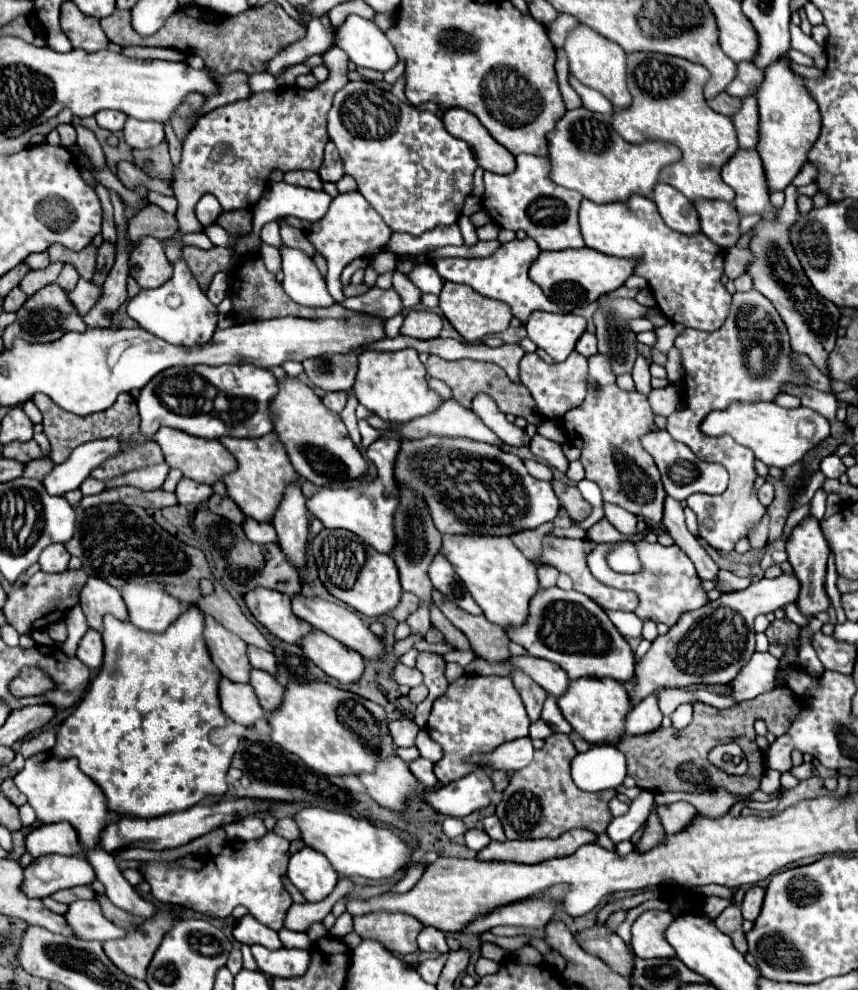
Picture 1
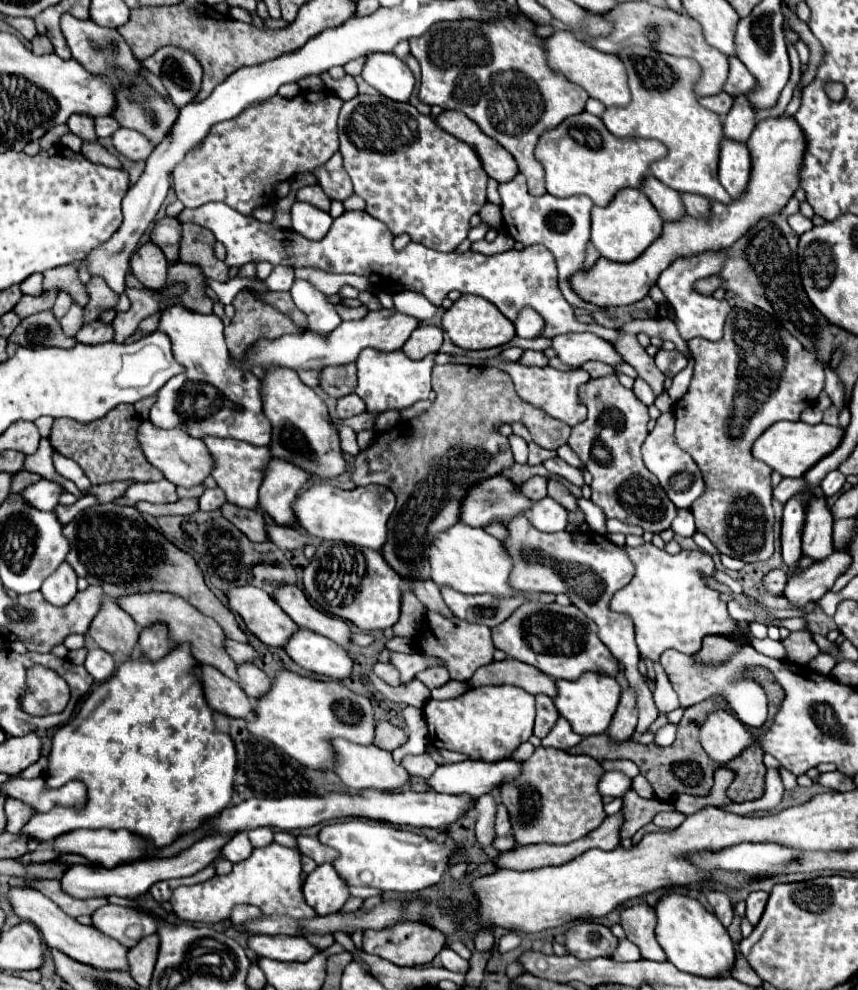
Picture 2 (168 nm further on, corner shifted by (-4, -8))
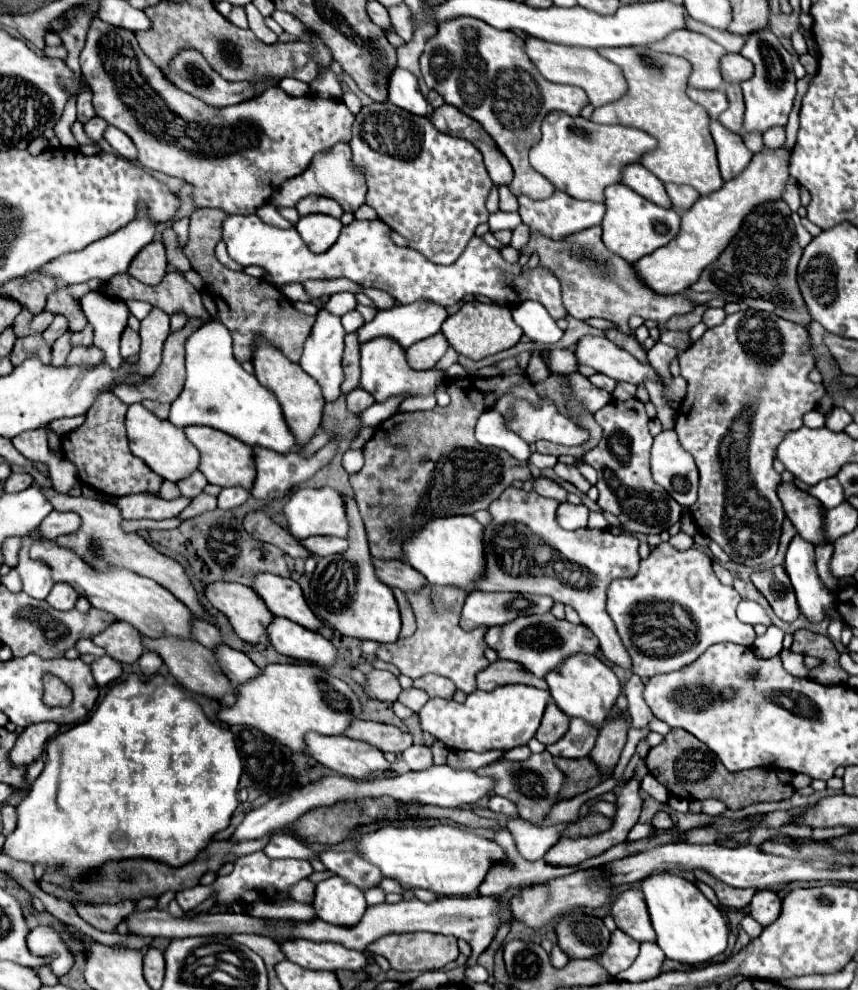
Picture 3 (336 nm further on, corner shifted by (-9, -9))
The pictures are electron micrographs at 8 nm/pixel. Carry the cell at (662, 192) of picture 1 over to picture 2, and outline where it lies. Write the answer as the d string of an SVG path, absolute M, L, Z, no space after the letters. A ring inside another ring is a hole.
M649 174L647 180L643 182L641 190L651 200L651 204L657 208L659 216L663 218L663 222L671 222L671 220L677 220L677 218L685 216L687 210L683 210L683 202L679 198L679 192L669 188L669 186L665 186L655 176Z

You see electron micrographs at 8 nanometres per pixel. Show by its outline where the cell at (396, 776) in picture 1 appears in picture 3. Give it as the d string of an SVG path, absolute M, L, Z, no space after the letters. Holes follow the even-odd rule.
M308 733L304 737L306 751L320 765L352 779L370 779L390 769L390 763L384 759L382 751L346 735L320 735Z

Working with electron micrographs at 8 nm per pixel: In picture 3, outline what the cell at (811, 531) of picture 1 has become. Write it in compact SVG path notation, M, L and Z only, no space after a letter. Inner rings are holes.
M782 481L776 491L784 505L786 517L792 521L798 535L802 535L806 541L810 541L814 545L824 545L826 543L826 539L822 535L824 509L822 509L820 501L816 501L806 491L800 491L794 483Z

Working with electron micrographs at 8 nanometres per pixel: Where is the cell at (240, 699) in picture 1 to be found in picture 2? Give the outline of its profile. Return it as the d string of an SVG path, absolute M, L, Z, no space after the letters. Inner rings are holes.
M201 666L199 672L201 672L201 682L207 702L215 712L227 714L231 718L253 716L255 704L243 694L243 688L237 682L229 680L225 674L219 674L219 670L211 666Z

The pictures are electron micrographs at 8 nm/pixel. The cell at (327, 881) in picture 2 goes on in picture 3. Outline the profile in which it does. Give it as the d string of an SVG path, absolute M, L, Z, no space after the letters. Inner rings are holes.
M332 875L316 885L316 897L312 907L316 909L318 919L338 927L354 927L360 923L366 911L364 893L358 887L352 887L344 879Z

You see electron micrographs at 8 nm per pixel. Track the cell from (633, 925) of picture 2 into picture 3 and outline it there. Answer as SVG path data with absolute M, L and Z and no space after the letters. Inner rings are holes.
M632 887L622 891L614 901L612 901L612 917L624 933L634 937L636 941L656 941L652 923L648 919L648 909L646 901L640 889Z

